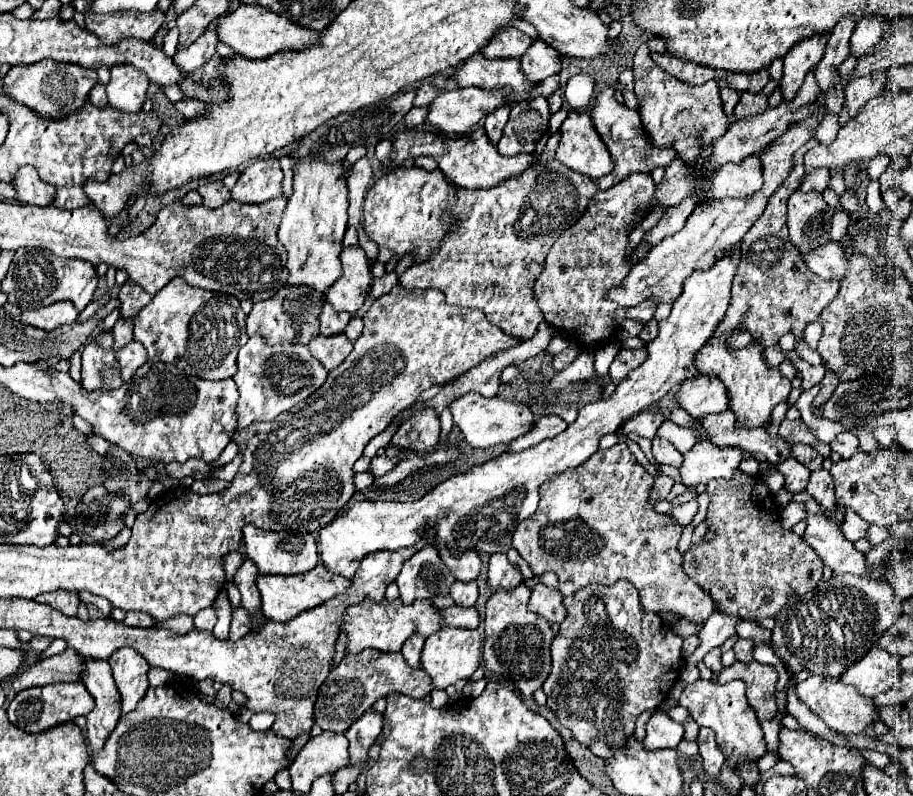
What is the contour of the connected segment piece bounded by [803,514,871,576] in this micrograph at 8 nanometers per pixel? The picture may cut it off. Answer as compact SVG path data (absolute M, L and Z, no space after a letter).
M823 514L807 516L807 530L803 538L821 556L823 564L833 570L835 576L867 576L871 572L871 564L867 564L865 556L855 550L853 542L841 534L833 518L829 520Z

